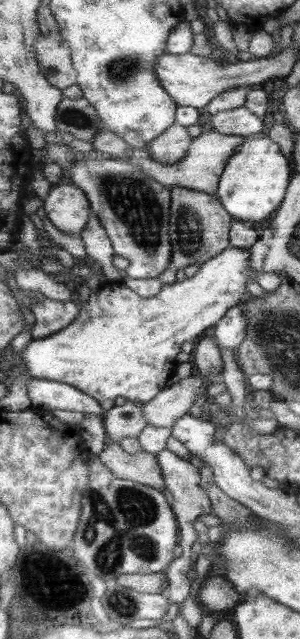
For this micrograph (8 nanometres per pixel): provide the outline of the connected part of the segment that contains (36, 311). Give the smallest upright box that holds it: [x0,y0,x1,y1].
[29,299,78,339]

